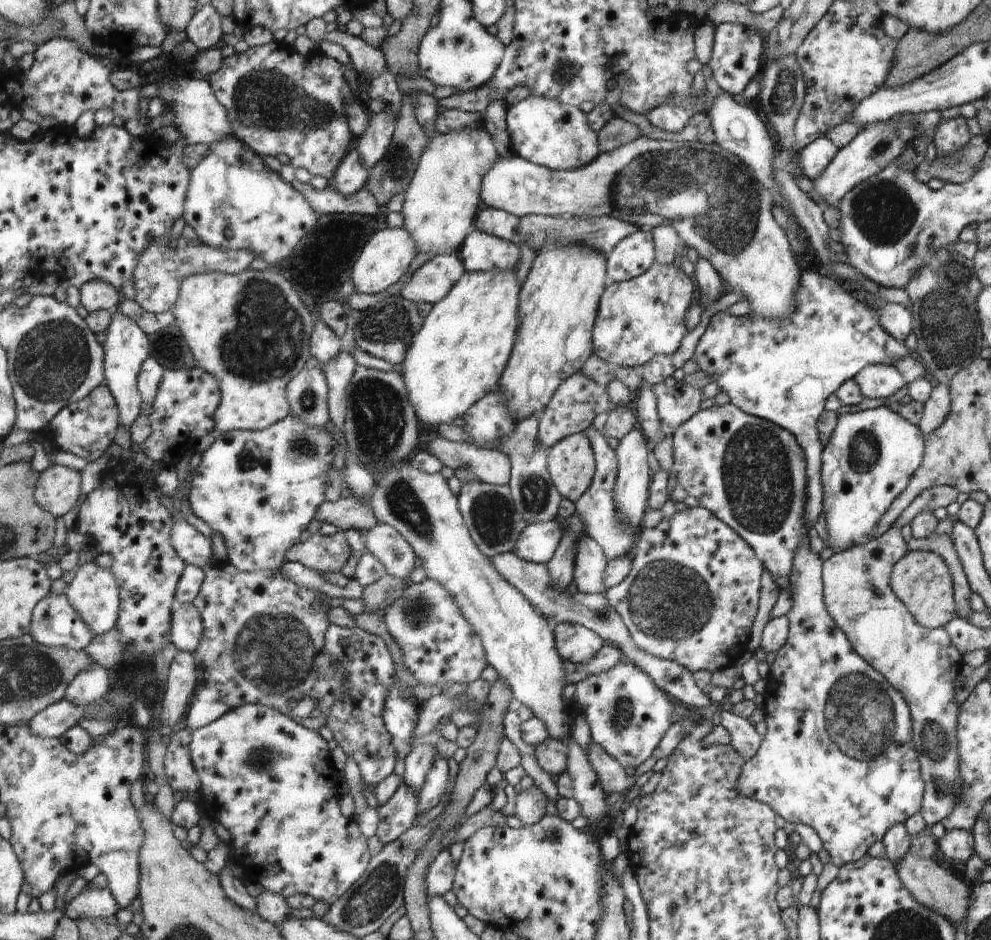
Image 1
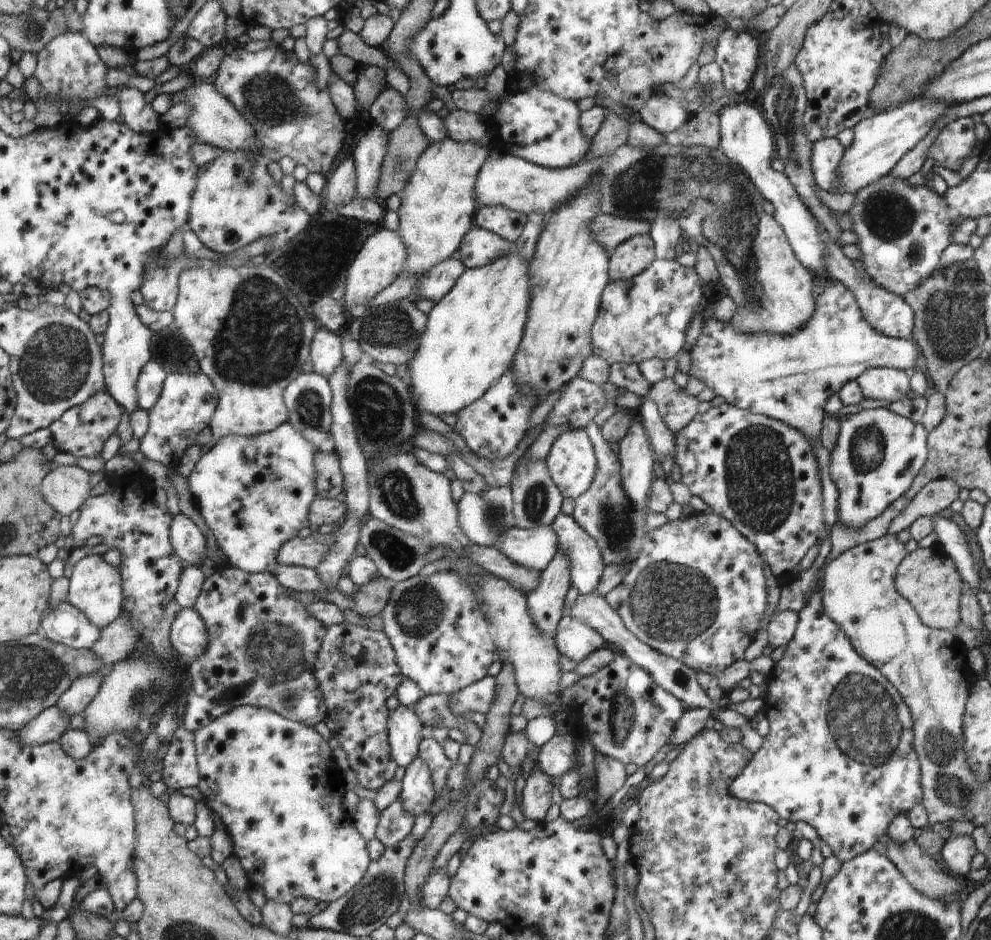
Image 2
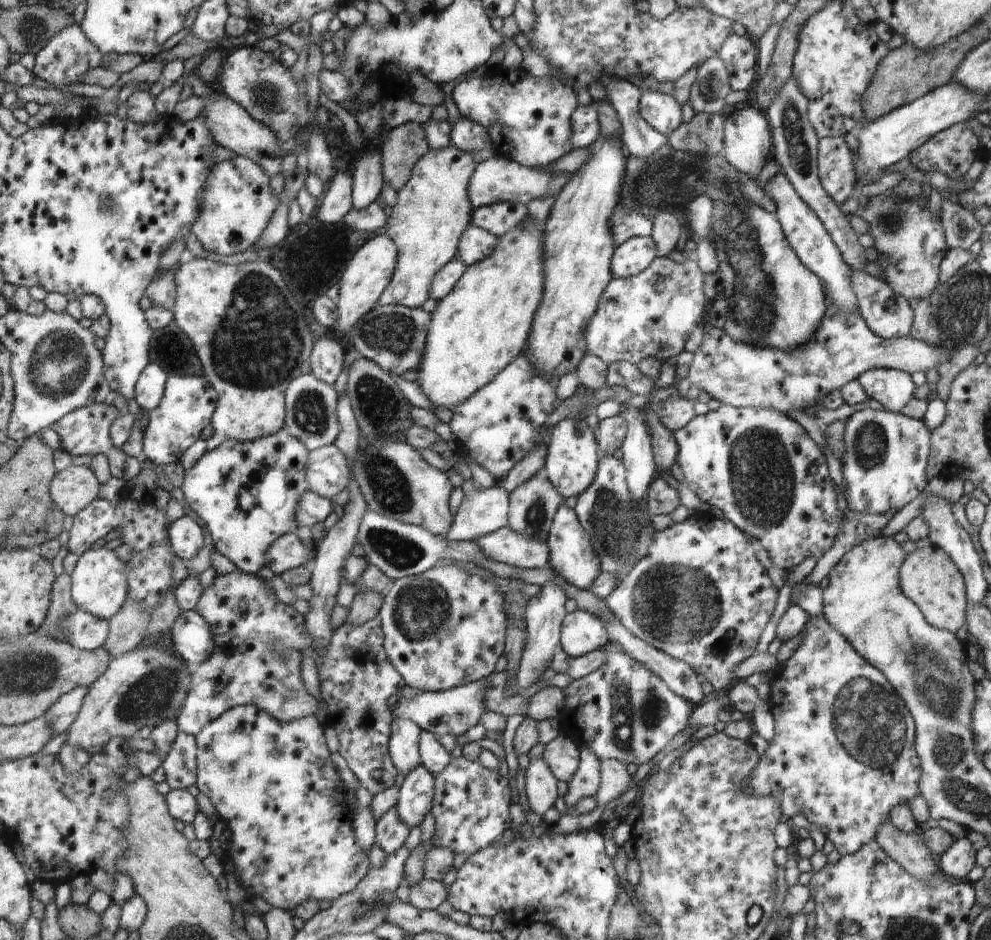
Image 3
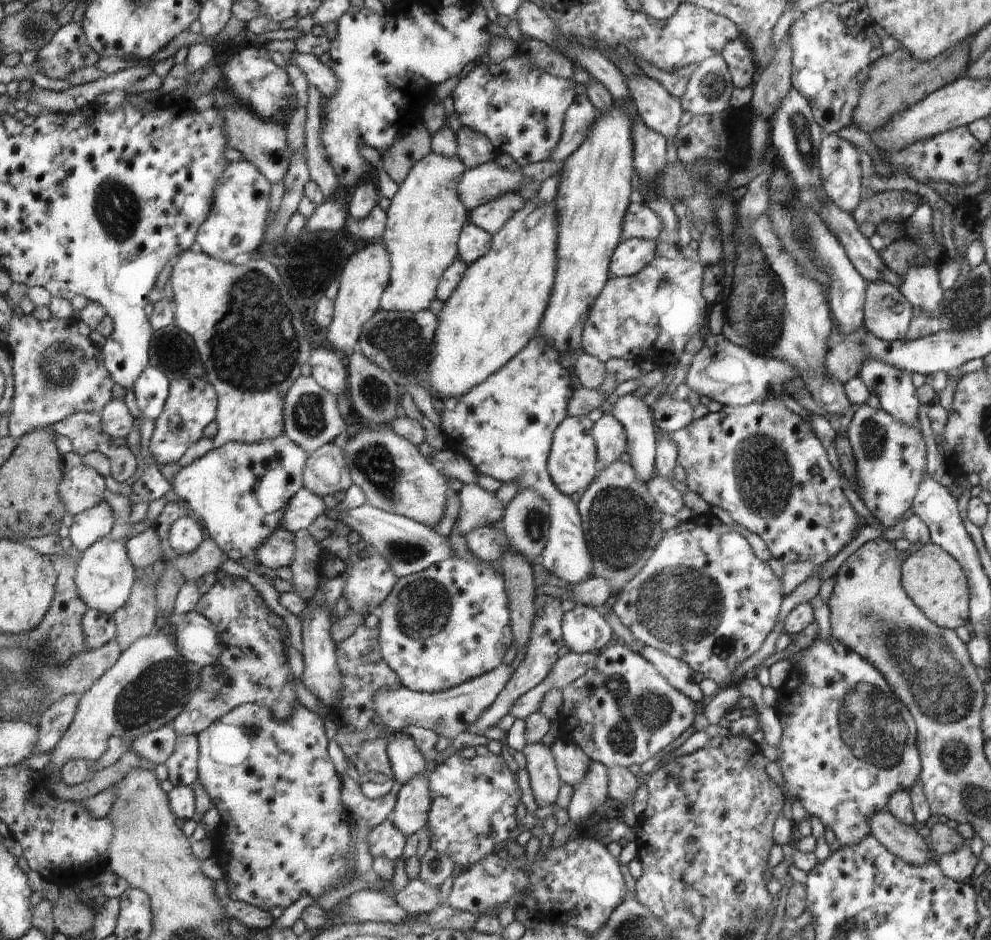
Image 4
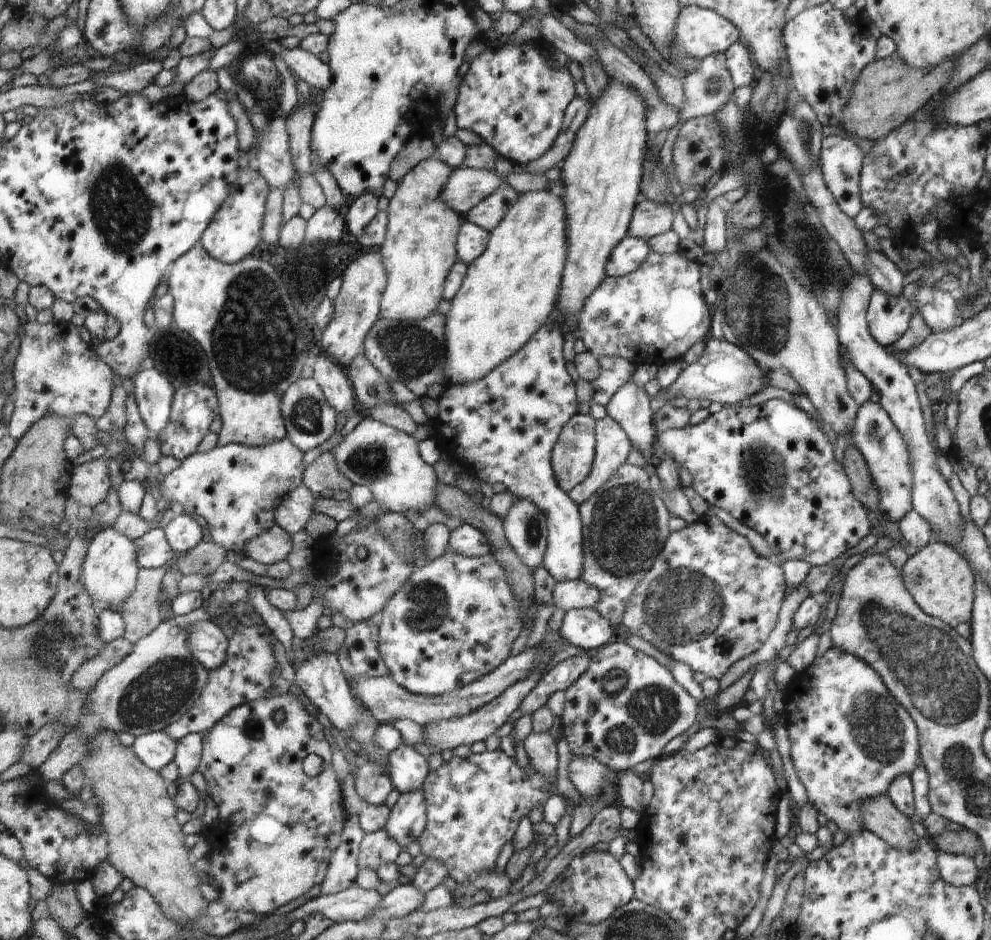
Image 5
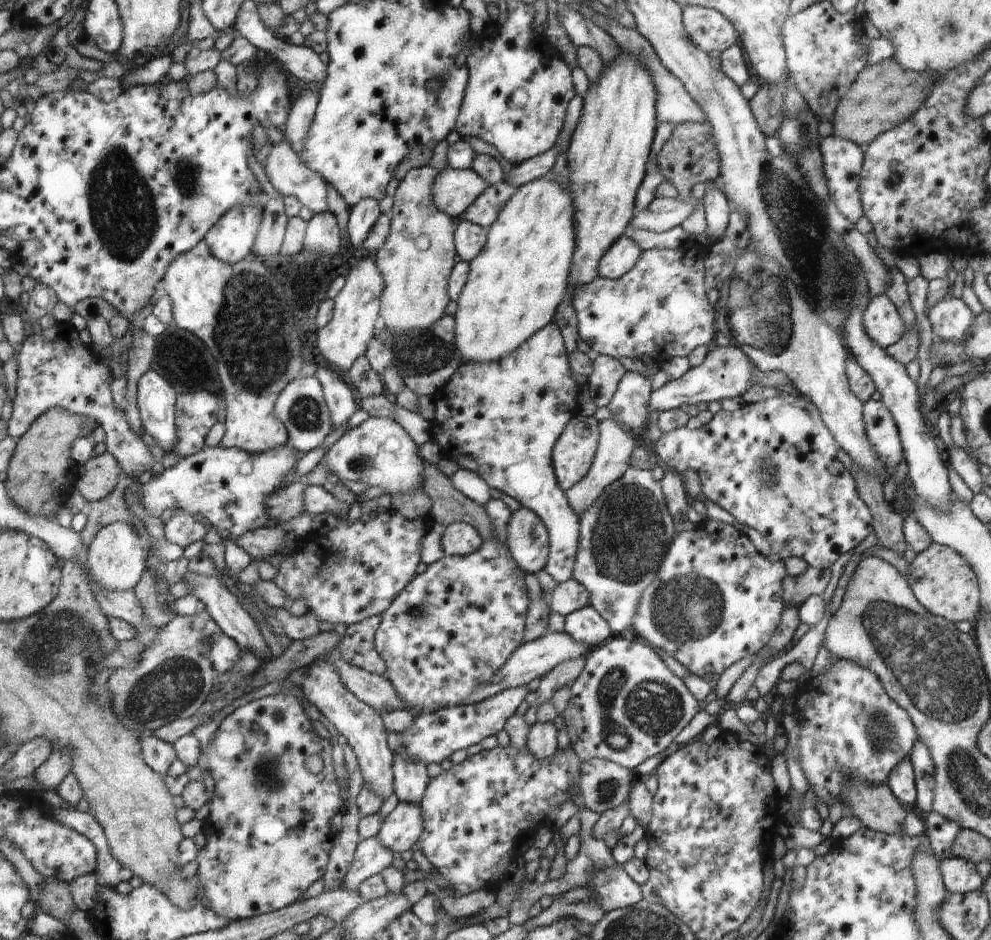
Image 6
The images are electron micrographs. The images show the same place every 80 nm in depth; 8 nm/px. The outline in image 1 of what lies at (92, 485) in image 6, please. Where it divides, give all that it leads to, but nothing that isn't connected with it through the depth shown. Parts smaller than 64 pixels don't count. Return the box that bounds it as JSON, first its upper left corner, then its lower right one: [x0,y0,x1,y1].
[38,463,82,519]

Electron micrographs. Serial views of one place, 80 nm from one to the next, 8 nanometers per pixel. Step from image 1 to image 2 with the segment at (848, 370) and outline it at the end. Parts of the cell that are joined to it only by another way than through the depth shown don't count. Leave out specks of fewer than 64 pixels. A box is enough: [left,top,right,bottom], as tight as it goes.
[689,278,921,444]

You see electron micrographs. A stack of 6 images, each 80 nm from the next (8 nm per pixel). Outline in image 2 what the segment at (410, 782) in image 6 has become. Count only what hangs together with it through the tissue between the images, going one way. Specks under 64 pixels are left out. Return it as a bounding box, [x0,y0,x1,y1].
[388,705,423,769]

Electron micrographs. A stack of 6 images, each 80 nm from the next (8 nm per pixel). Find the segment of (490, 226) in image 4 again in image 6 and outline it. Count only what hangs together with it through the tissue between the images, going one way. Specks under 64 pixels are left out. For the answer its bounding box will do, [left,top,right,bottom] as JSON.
[460,180,516,229]

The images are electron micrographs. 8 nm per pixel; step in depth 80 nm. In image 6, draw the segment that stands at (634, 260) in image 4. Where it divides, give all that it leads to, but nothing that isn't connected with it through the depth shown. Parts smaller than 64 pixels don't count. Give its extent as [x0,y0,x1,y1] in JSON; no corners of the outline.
[599,236,642,279]

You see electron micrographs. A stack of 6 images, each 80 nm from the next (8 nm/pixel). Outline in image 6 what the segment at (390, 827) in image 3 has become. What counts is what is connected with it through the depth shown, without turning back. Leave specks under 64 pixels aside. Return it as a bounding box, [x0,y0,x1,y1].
[340,836,396,888]

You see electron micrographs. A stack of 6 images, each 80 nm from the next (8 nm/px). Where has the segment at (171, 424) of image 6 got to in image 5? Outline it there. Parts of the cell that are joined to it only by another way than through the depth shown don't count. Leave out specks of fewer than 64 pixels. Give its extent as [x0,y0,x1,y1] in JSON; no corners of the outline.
[133,366,175,438]

